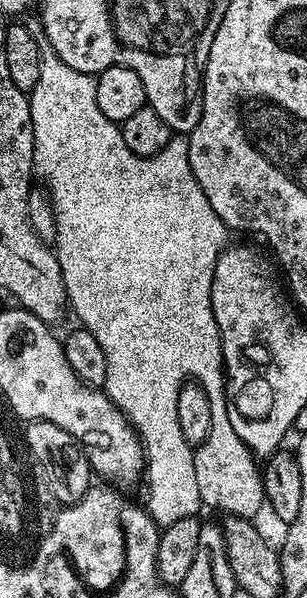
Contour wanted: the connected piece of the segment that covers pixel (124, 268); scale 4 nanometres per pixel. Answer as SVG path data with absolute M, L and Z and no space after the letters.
M47 46L44 54L40 57L40 81L36 81L34 88L28 92L28 98L30 101L30 112L32 113L32 133L34 134L34 173L37 182L44 188L47 195L50 196L50 203L54 207L56 213L56 237L52 240L52 250L57 255L60 261L60 269L62 270L62 276L64 277L64 285L66 286L66 298L68 300L69 310L74 311L74 315L79 319L81 326L88 333L92 333L92 337L96 337L96 341L100 341L100 345L104 349L104 357L108 361L108 373L106 374L105 393L106 396L112 400L113 403L126 414L126 419L134 426L135 431L138 432L138 437L142 441L142 450L144 452L144 484L146 483L146 500L144 500L144 506L147 513L153 517L154 522L158 524L159 528L172 525L175 521L184 521L184 517L195 517L199 514L198 506L201 505L202 500L210 507L224 510L225 514L229 516L241 517L246 520L253 520L255 516L263 511L265 506L265 495L263 493L263 483L261 480L261 470L259 464L256 465L256 457L251 453L244 441L237 436L236 431L232 428L232 423L228 419L227 403L223 403L222 407L218 407L218 403L214 403L214 399L208 399L208 403L211 406L211 428L208 429L208 436L204 441L194 448L188 441L184 441L184 437L180 433L180 421L176 421L176 397L180 397L180 389L188 381L194 380L194 373L190 371L202 371L202 363L210 363L210 318L214 315L212 313L212 307L202 307L202 291L212 291L212 277L214 276L214 270L216 269L216 259L220 257L222 252L223 243L222 240L228 236L228 228L224 225L224 221L220 221L220 217L216 217L216 209L212 209L212 205L208 205L208 197L204 197L204 189L200 189L200 181L196 181L196 177L192 173L192 165L188 161L188 145L190 144L189 138L186 137L172 137L168 141L168 145L164 145L164 149L160 149L160 153L156 153L152 157L145 159L140 157L136 153L132 153L132 149L128 149L128 145L124 145L124 137L122 136L122 129L119 124L108 121L108 117L104 117L104 113L100 113L100 105L96 105L96 85L94 84L95 76L86 75L82 71L72 69L72 65L64 65L64 61L60 61L60 57L56 53L56 49L52 49Z

